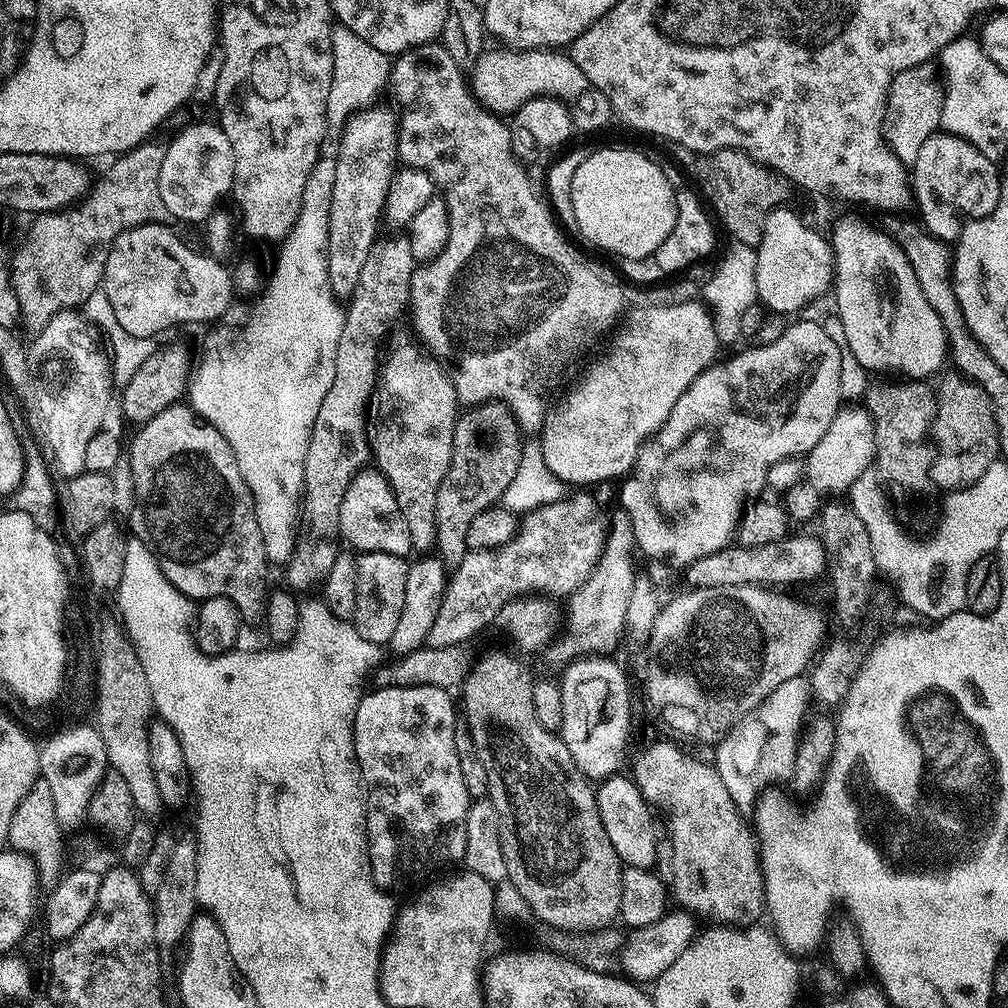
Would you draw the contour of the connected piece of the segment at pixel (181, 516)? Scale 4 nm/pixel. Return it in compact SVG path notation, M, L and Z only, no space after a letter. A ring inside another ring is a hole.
M183 403L162 410L158 415L143 421L139 428L140 433L130 445L132 474L140 478L143 472L148 472L144 480L148 489L141 500L139 497L138 504L144 507L144 532L154 545L164 576L193 602L203 602L212 596L225 596L238 606L240 619L245 625L263 625L270 591L264 571L270 567L270 561L264 555L262 530L258 530L252 491L238 470L230 442L222 438L213 424L197 416L191 407Z

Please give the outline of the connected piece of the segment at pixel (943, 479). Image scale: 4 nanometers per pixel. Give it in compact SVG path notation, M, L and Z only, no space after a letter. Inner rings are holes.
M951 375L939 377L940 389L937 387L934 392L935 412L930 429L930 440L934 445L930 480L943 490L965 488L974 483L1000 456L996 419L986 394L963 376Z

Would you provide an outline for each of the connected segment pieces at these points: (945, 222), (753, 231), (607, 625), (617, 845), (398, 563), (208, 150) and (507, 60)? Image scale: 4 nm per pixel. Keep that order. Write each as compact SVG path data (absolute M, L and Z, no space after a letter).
M938 130L918 150L918 158L910 166L910 183L915 207L920 207L919 219L925 228L942 241L955 242L960 239L960 232L969 220L981 220L989 216L1000 201L1001 173L996 172L994 160L980 149L976 149L971 142L961 137L952 136L945 130Z
M723 148L713 152L707 160L708 165L704 168L705 193L703 192L703 195L719 227L723 231L725 228L735 242L751 246L759 245L766 226L766 218L775 208L785 203L785 181L779 172L772 171L771 168L758 163L757 160L750 158L745 152L739 152L736 148Z
M610 534L605 540L605 552L592 572L592 577L577 592L567 597L571 607L571 630L578 658L584 656L580 648L585 648L588 654L607 657L608 640L618 647L621 645L625 635L626 611L636 575L632 562L632 552L635 553L635 550L635 543L631 539L626 538L626 541L619 542L615 535Z
M624 774L608 777L596 788L596 801L602 814L602 826L606 826L610 843L614 845L614 850L618 850L620 863L629 868L655 869L656 820L635 779L628 777L627 780Z
M366 552L357 559L358 594L351 623L366 642L387 645L394 626L398 626L398 614L402 614L402 601L406 598L406 574L409 561L402 556L385 552Z
M217 123L192 124L165 147L159 171L159 194L169 215L186 222L205 223L218 198L233 189L234 150Z
M496 46L480 52L475 57L476 65L470 72L470 91L472 95L493 114L511 114L517 112L523 104L531 100L537 100L540 96L546 96L554 100L560 100L563 104L575 106L584 96L584 101L580 104L580 109L572 112L572 122L577 129L584 132L596 132L599 128L604 128L608 124L608 119L613 119L614 113L606 94L602 90L589 85L586 74L578 70L578 66L572 61L571 55L560 50L517 50L511 46Z

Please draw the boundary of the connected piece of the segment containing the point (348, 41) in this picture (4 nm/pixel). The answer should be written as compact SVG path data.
M337 23L332 30L332 61L334 70L328 99L328 126L332 130L340 130L353 112L371 101L368 99L383 84L385 87L390 78L390 56L382 50L374 50L370 42L358 38L358 34L354 34L354 30L345 24Z

